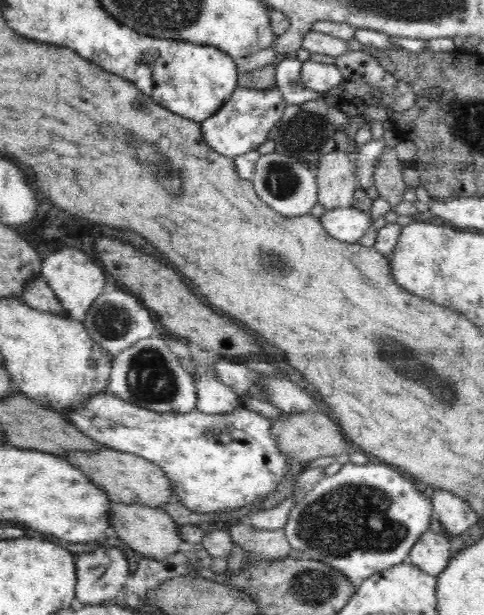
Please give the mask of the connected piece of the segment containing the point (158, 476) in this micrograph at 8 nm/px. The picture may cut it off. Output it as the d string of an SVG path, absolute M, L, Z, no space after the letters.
M101 446L100 451L96 451L96 453L77 452L76 450L66 452L65 458L68 463L78 467L86 476L90 477L90 482L102 489L110 503L138 503L153 507L153 509L160 509L170 501L171 497L174 497L170 482L162 468L139 455Z

